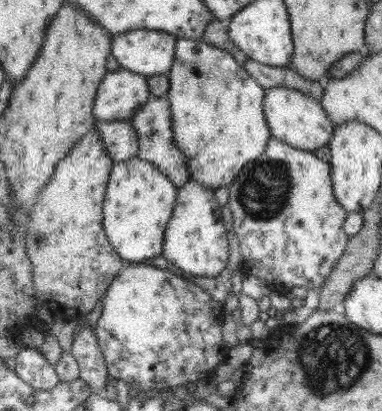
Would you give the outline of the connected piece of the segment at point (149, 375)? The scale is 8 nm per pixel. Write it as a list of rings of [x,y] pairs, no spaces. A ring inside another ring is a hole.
[[[152,264],[124,265],[113,278],[102,299],[101,316],[95,335],[110,379],[122,379],[139,394],[158,394],[178,385],[210,380],[218,365],[226,362],[230,348],[222,340],[225,320],[222,303],[215,301],[200,285]]]

